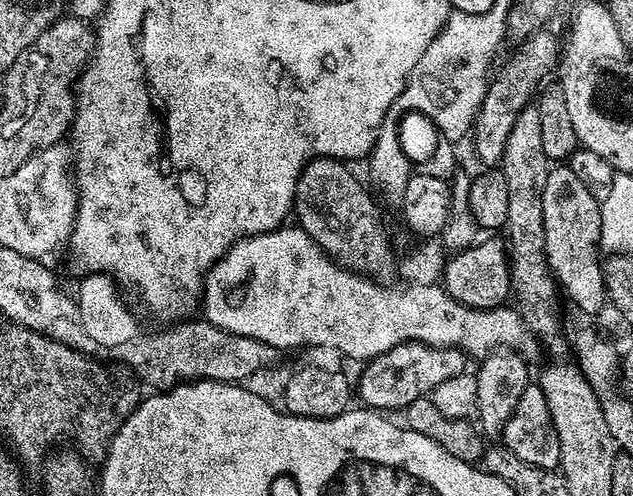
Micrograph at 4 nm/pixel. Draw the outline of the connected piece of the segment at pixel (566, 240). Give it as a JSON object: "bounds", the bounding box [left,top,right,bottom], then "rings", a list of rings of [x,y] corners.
{"bounds":[542,164,606,316],"rings":[[[566,164],[549,169],[546,176],[546,192],[542,192],[542,224],[546,228],[546,256],[548,266],[556,276],[557,283],[568,293],[579,313],[596,316],[603,306],[606,306],[606,291],[604,289],[604,272],[602,269],[600,246],[600,202],[590,196],[590,188],[574,176],[574,172]]]}

